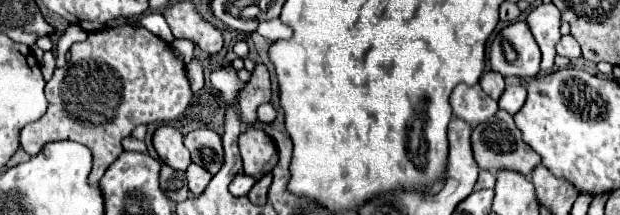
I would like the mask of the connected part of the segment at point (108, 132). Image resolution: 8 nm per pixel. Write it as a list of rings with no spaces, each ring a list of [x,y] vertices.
[[[125,25],[119,29],[105,27],[97,33],[89,33],[89,37],[81,43],[73,43],[67,65],[55,69],[55,75],[47,81],[45,97],[49,101],[47,113],[21,131],[21,147],[29,155],[37,155],[45,143],[63,139],[79,141],[93,151],[93,173],[89,179],[91,183],[97,183],[109,165],[121,155],[121,141],[131,135],[137,125],[177,119],[187,109],[193,93],[185,77],[185,65],[177,61],[171,47],[141,27]]]

